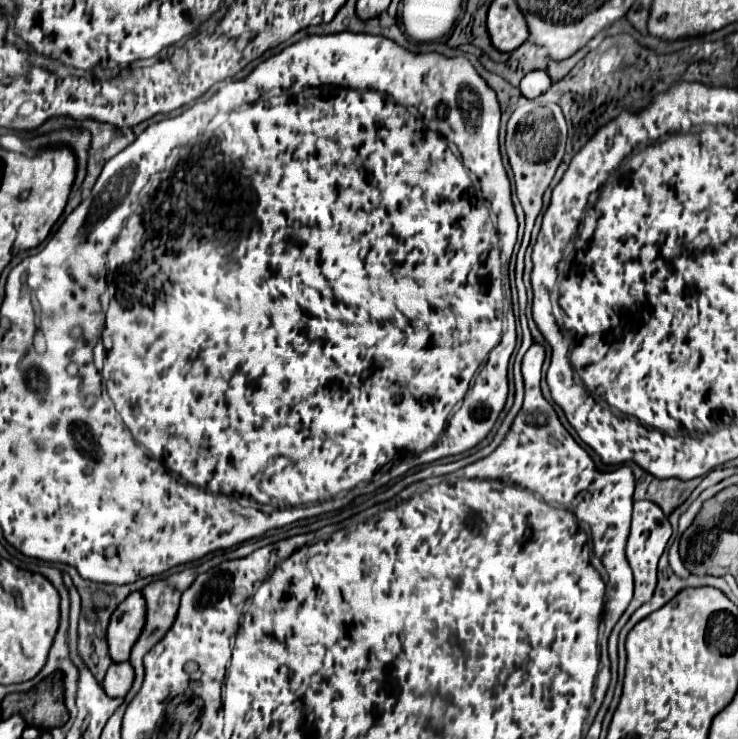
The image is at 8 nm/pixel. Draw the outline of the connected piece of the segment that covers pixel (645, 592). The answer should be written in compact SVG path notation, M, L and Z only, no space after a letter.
M640 500L640 502L634 502L634 514L632 514L632 530L630 530L630 536L628 536L628 544L626 544L626 558L628 558L628 564L634 572L634 598L630 602L630 606L626 608L626 612L622 614L622 618L618 620L618 624L614 626L610 638L608 638L608 646L612 646L612 652L610 654L610 662L612 662L612 668L616 668L618 664L618 656L616 656L616 640L618 640L618 632L620 628L628 622L628 618L632 616L632 612L636 608L640 608L642 604L646 604L652 594L654 594L654 588L656 588L656 566L658 566L658 560L670 540L670 534L672 534L672 526L668 522L668 518L664 516L664 512L660 510L660 506L656 506L654 502L646 502L646 500Z

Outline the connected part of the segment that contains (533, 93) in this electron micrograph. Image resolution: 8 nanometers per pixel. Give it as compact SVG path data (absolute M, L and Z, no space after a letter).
M534 70L534 72L528 72L528 74L522 78L522 82L520 82L518 88L520 88L520 92L524 94L524 98L532 100L532 98L544 94L548 86L550 86L548 74L546 74L544 70Z

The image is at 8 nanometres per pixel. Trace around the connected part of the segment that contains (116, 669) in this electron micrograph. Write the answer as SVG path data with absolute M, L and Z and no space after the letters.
M128 662L112 664L108 668L108 674L104 676L102 688L110 698L124 698L132 686L132 680L134 680L134 670Z

